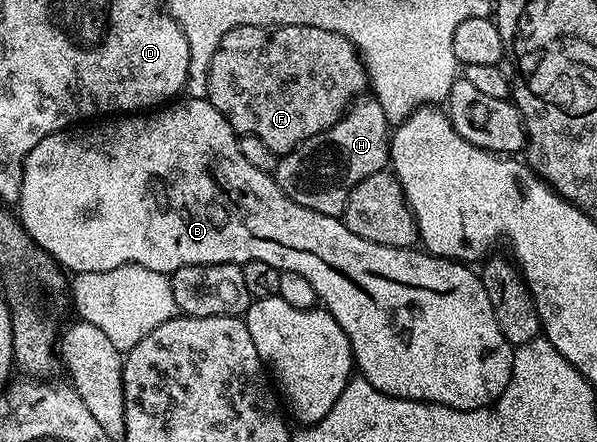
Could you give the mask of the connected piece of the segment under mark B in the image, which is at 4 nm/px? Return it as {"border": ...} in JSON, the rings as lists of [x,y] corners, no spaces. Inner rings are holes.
{"border":[[[185,96],[157,108],[151,115],[116,115],[111,119],[100,119],[95,123],[84,123],[79,127],[69,127],[46,135],[46,139],[42,139],[42,143],[38,143],[38,147],[34,147],[34,151],[30,151],[30,155],[26,155],[24,160],[18,216],[21,222],[26,223],[30,236],[54,260],[59,261],[61,269],[72,275],[86,271],[114,271],[114,267],[123,265],[141,265],[150,267],[150,271],[170,275],[178,271],[178,267],[242,266],[248,261],[270,263],[270,267],[275,269],[297,272],[305,276],[307,282],[314,287],[319,304],[327,309],[330,315],[334,315],[338,327],[342,327],[346,339],[350,339],[352,360],[359,376],[365,377],[378,391],[391,397],[401,397],[407,401],[431,401],[433,405],[445,405],[451,409],[484,409],[487,405],[493,405],[502,395],[502,391],[506,391],[506,383],[510,383],[514,347],[502,335],[498,319],[494,319],[494,307],[490,307],[490,295],[486,295],[486,287],[479,272],[471,273],[467,264],[454,261],[450,257],[434,257],[416,247],[399,249],[370,243],[370,239],[354,235],[354,231],[350,231],[340,217],[327,217],[294,203],[278,187],[273,174],[258,171],[258,167],[247,162],[240,150],[238,134],[206,99]]]}

